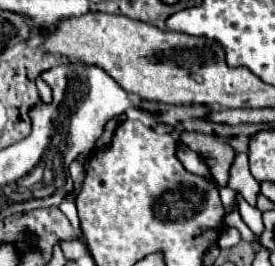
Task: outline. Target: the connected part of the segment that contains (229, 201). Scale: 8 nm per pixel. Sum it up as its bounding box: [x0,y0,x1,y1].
[219,188,237,212]

